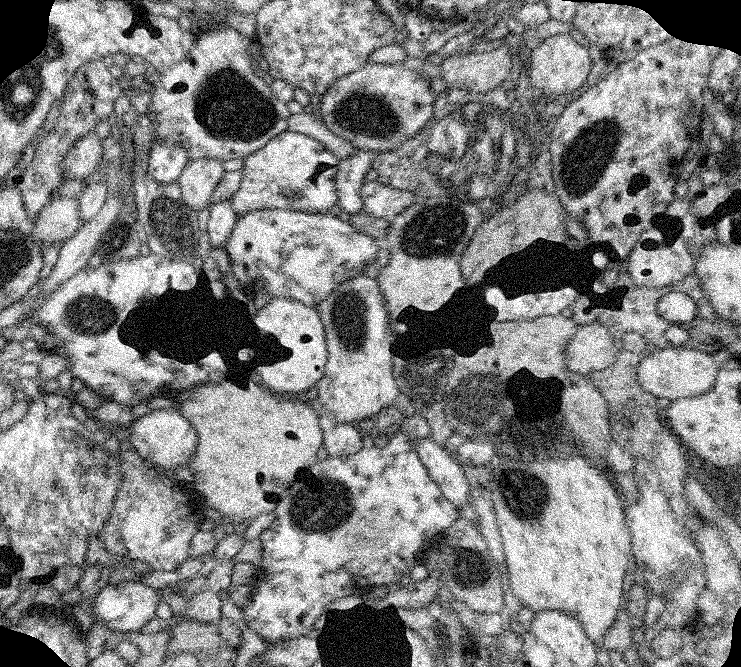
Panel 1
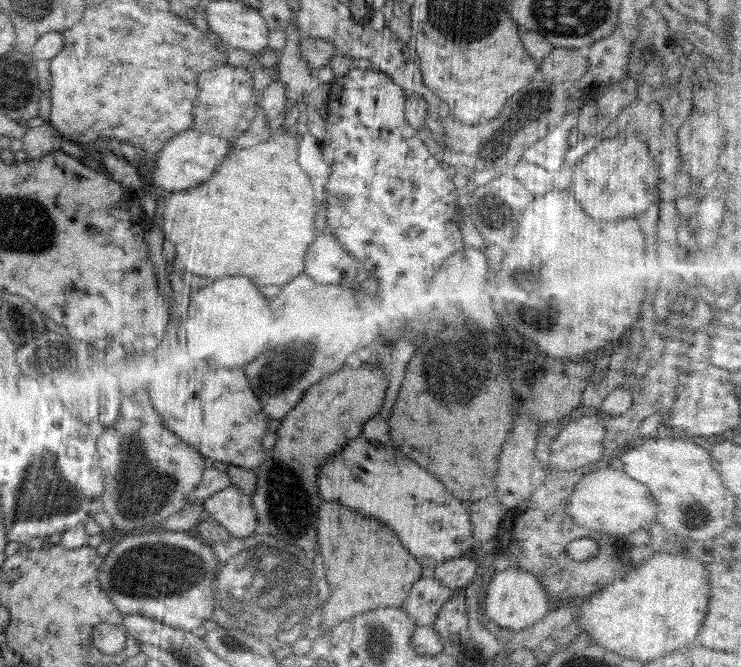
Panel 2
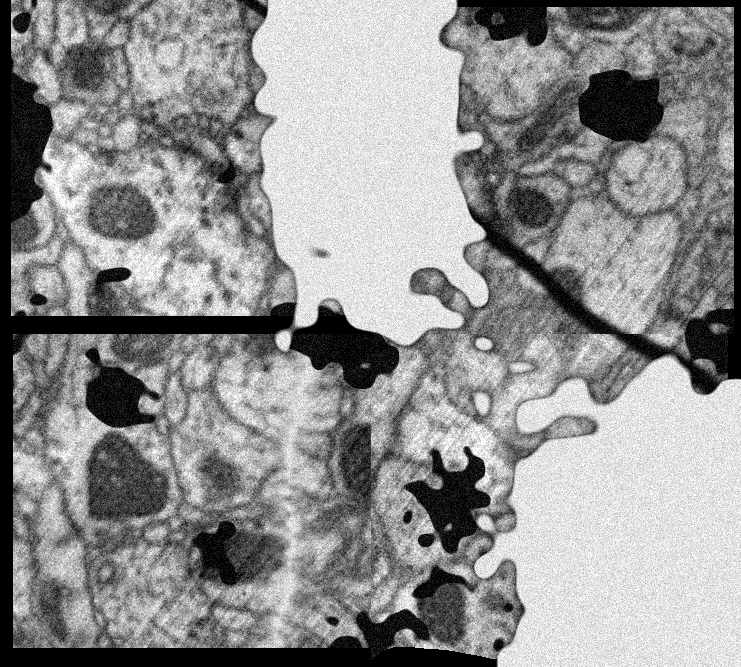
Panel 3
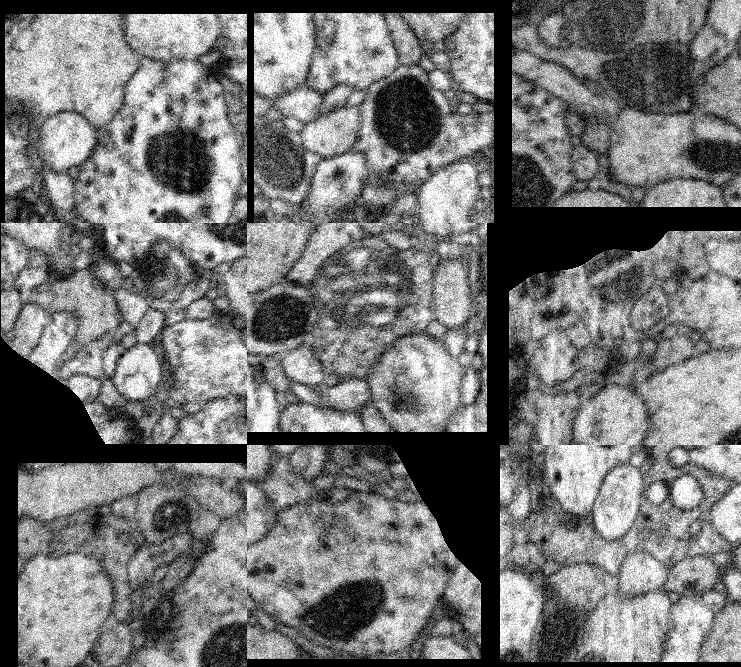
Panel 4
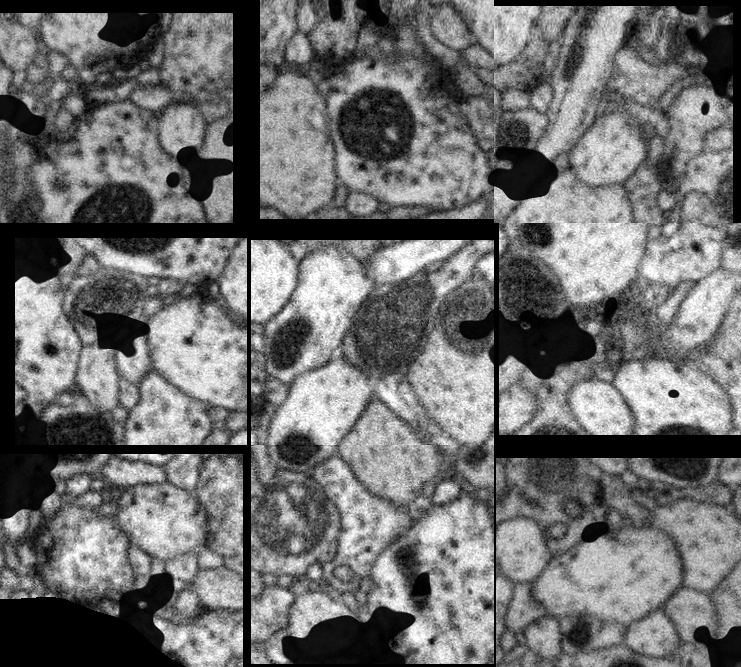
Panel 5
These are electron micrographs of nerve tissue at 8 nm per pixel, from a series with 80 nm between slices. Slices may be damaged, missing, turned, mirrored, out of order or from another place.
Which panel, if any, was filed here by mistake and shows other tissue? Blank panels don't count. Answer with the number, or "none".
none

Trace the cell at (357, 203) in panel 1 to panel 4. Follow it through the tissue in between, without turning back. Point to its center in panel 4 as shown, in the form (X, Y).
(351, 394)

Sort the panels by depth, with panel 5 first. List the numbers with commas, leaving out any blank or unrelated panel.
5, 4, 1, 3, 2

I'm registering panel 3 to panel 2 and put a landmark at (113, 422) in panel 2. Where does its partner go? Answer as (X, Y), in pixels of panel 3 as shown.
(183, 410)

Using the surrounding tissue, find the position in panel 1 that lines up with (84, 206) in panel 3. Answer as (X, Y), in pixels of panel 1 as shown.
(54, 303)

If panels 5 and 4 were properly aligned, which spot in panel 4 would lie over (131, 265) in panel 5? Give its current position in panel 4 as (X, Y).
(227, 151)

